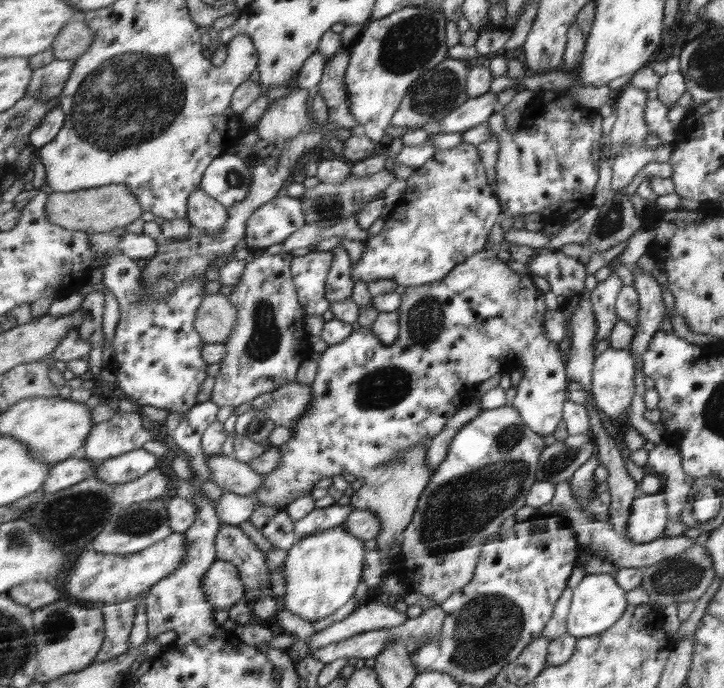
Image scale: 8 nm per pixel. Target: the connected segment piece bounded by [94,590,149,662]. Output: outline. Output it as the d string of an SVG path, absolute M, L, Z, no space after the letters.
M146 590L130 601L106 603L103 606L104 640L102 640L102 650L94 662L106 662L130 652L130 632L132 632L132 622L136 614L136 605L146 598L148 592Z

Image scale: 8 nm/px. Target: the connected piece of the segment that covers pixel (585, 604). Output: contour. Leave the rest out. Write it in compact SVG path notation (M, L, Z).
M588 574L576 588L573 588L571 605L566 618L566 632L577 639L604 633L605 630L610 629L610 626L617 624L622 614L625 614L626 606L629 606L628 599L626 599L626 590L618 585L614 574Z

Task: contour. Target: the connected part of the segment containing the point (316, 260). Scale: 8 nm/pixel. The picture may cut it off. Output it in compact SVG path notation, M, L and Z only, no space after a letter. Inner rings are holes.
M313 251L293 257L292 273L297 287L297 298L308 315L321 316L330 310L326 299L326 280L334 260L332 251Z

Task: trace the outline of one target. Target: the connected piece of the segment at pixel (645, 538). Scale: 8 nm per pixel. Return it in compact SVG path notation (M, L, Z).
M664 492L641 494L634 499L628 518L628 536L635 544L644 544L663 537L670 530Z

